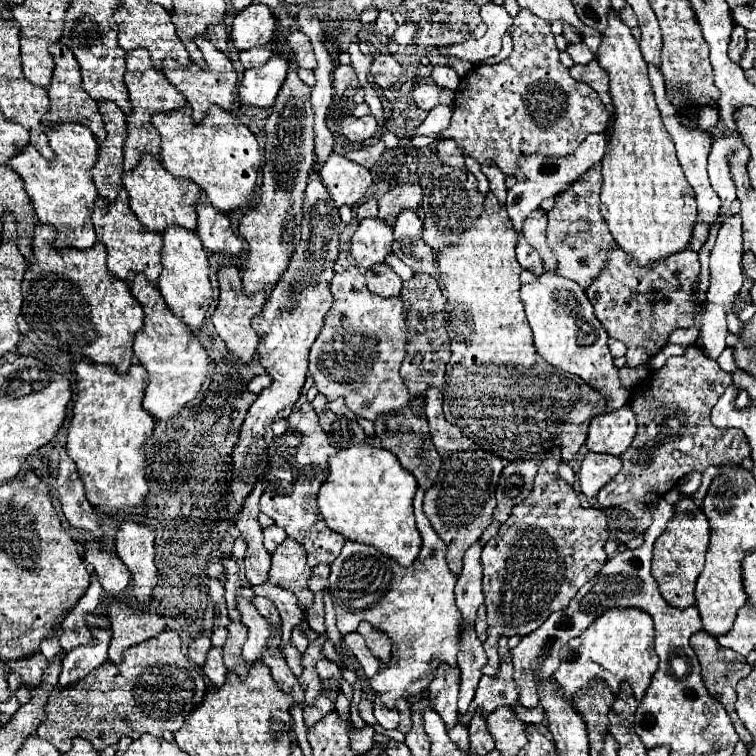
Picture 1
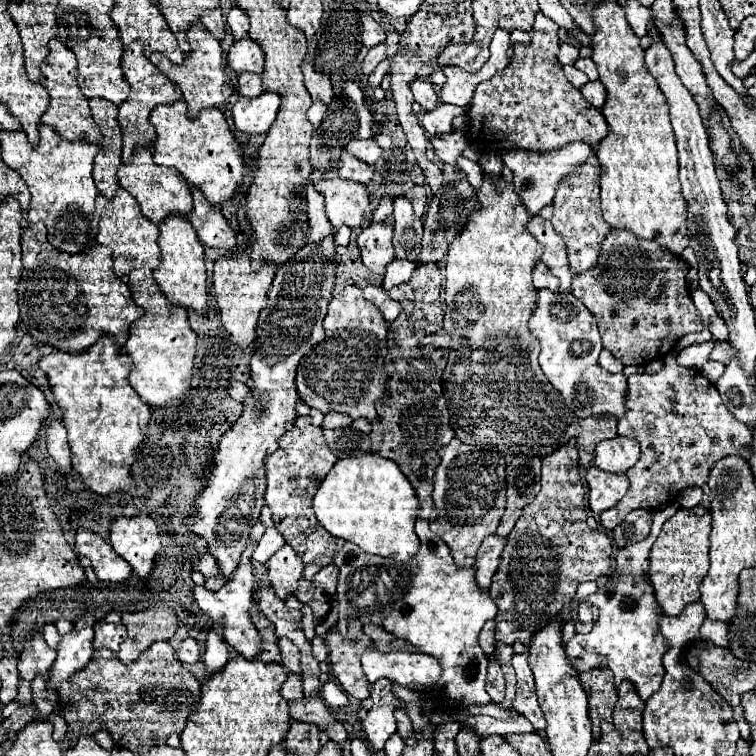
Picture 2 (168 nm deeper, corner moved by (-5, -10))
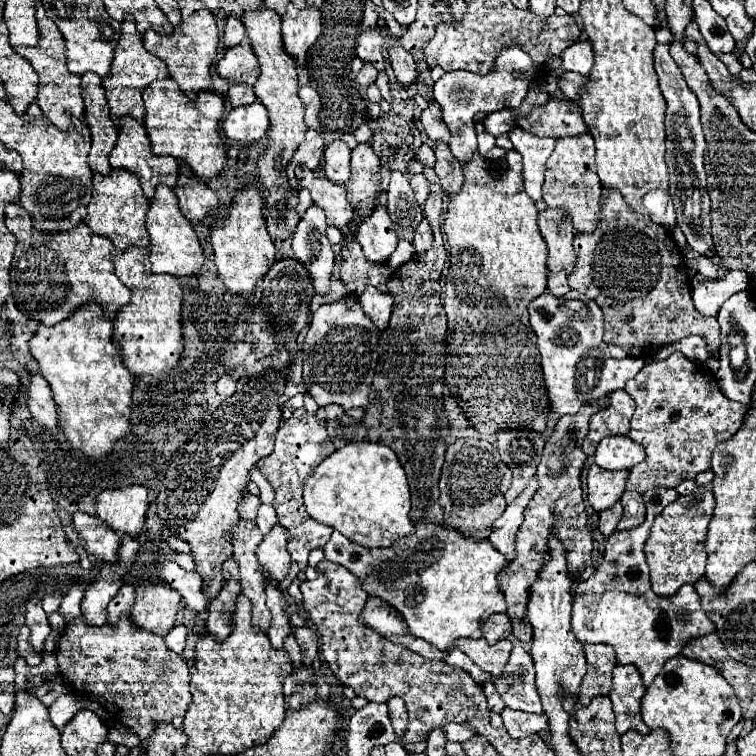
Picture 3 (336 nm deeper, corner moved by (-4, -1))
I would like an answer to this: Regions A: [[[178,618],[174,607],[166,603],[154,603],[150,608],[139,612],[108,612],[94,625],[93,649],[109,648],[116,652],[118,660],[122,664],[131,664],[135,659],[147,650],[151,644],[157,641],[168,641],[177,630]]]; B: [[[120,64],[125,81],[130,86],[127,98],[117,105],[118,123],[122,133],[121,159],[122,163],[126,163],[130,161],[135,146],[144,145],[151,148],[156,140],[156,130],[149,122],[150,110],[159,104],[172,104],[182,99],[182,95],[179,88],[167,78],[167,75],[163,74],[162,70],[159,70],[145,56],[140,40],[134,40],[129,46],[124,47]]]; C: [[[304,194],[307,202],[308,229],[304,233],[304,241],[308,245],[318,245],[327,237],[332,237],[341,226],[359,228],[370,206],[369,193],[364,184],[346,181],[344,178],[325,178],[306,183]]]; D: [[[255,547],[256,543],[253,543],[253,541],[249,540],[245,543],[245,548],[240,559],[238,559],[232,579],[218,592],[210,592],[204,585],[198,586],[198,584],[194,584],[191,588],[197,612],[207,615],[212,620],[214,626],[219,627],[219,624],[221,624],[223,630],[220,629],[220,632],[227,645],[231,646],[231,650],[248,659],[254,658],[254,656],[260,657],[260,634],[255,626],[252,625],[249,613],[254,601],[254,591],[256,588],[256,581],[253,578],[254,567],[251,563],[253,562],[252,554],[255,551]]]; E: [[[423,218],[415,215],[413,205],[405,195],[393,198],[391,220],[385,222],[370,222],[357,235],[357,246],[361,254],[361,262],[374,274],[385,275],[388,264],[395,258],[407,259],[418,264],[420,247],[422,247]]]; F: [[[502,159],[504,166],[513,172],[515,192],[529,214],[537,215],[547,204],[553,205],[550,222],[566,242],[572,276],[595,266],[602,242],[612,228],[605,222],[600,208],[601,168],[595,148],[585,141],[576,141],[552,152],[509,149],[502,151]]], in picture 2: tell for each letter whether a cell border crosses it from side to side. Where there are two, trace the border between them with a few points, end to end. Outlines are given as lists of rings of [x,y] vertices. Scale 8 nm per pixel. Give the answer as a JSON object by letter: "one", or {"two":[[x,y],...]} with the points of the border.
{"A":{"two":[[122,613],[121,621],[126,629],[127,636],[116,652]]},"B":"one","C":{"two":[[312,182],[313,187],[323,197],[325,213],[334,231]]},"D":"one","E":{"two":[[391,220],[393,228],[391,242],[396,256]]},"F":{"two":[[594,152],[591,152],[557,182],[552,203]]}}

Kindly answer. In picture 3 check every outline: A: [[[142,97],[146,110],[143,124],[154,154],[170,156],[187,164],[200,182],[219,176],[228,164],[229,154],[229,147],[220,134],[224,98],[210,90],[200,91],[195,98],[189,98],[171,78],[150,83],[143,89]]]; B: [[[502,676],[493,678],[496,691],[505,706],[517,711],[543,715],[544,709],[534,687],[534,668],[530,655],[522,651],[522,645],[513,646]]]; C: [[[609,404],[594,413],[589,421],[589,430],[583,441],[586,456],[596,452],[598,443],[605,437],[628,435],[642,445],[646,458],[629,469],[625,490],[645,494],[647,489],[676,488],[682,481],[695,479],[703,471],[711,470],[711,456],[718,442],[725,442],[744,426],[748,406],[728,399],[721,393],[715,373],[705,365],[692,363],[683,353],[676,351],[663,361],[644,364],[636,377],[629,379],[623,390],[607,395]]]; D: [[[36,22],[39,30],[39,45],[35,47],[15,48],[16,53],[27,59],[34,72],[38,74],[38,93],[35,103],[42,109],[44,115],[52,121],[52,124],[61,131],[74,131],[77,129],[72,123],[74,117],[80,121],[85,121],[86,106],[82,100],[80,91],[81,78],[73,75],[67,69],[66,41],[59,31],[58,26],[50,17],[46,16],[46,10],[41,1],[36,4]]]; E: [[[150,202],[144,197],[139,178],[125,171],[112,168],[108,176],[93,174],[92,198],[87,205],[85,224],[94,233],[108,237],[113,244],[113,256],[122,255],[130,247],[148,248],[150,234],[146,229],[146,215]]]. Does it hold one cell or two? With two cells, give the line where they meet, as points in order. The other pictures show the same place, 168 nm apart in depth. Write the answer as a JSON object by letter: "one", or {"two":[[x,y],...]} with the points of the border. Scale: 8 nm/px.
{"A":"one","B":"one","C":{"two":[[622,390],[635,404],[627,434]]},"D":"one","E":"one"}

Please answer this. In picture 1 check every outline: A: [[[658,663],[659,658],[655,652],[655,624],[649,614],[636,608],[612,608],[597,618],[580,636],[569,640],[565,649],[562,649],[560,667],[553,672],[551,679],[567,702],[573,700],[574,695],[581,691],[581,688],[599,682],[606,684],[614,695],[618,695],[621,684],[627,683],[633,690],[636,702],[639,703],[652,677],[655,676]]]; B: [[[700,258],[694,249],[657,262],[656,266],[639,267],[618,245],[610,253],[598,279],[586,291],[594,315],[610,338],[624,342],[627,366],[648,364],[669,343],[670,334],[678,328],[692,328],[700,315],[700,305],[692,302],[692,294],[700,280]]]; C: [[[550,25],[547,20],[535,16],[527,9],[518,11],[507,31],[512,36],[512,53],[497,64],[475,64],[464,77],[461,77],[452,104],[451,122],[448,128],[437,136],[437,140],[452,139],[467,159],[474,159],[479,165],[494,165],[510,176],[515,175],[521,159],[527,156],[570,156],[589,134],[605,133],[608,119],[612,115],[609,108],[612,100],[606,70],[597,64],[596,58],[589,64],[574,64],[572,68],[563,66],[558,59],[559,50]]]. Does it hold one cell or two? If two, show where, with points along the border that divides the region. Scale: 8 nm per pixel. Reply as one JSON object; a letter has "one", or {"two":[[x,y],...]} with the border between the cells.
{"A":"one","B":"one","C":{"two":[[569,68],[568,72],[577,81],[584,81],[609,106]]}}

